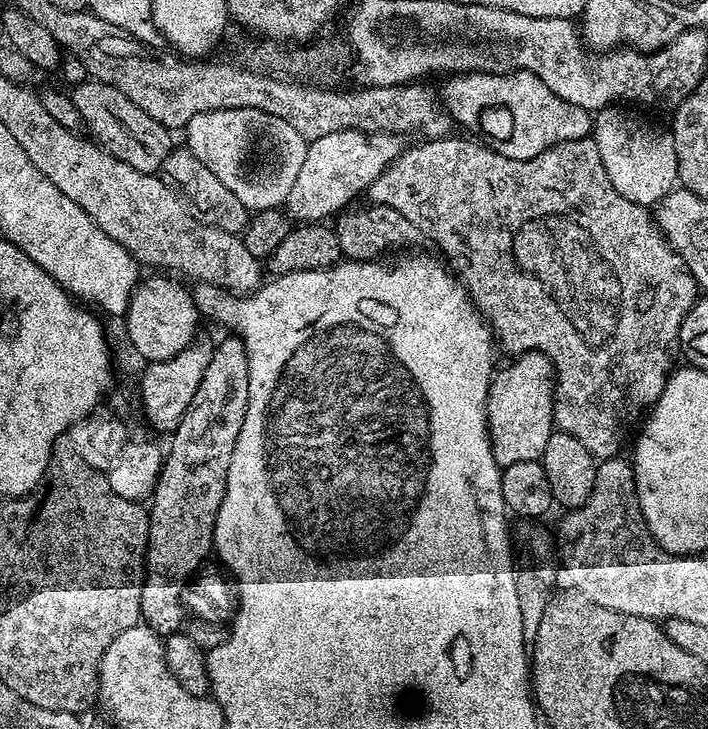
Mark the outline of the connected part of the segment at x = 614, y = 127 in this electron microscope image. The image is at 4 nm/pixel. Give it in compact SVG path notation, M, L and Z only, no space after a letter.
M620 106L601 108L594 116L594 139L598 146L598 154L602 154L602 162L606 166L606 174L610 174L610 182L614 182L614 190L635 204L655 205L677 187L676 147L667 131L659 132L648 124L643 124L636 116L623 112Z

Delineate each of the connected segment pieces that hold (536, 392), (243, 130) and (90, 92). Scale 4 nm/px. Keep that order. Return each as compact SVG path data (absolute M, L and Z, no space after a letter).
M525 352L515 357L509 368L504 368L493 375L488 385L488 438L492 441L492 453L501 469L514 466L514 462L530 462L540 460L546 450L546 442L550 442L554 431L552 405L554 403L554 369L552 361L542 352Z
M218 110L190 118L187 147L249 209L277 208L287 201L290 186L302 170L308 144L294 126L262 110Z
M85 79L85 84L80 84L70 92L71 100L77 108L83 127L93 132L95 143L103 146L112 156L117 156L120 146L170 146L169 129L163 128L146 110L134 106L134 102L126 98L114 86L102 84L99 80Z

